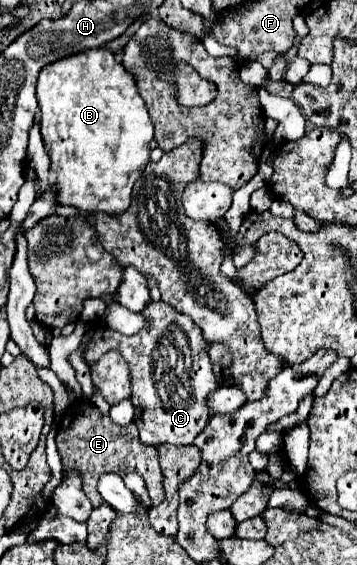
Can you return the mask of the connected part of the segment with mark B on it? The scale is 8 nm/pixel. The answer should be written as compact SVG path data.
M91 49L77 57L55 61L39 73L37 99L41 107L41 135L51 157L51 171L57 173L53 187L57 189L57 203L75 207L85 213L121 215L131 203L133 183L141 177L149 163L149 143L153 139L153 123L145 109L133 75L115 61L107 49Z

